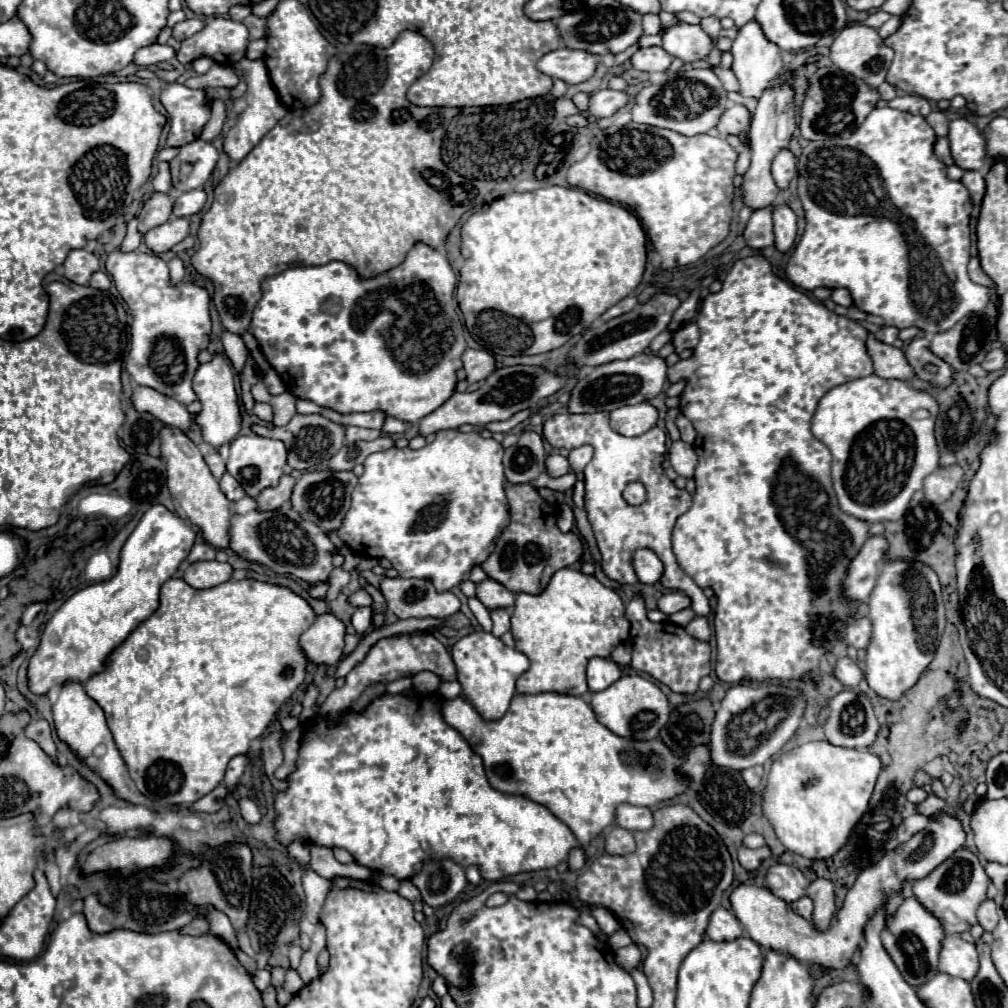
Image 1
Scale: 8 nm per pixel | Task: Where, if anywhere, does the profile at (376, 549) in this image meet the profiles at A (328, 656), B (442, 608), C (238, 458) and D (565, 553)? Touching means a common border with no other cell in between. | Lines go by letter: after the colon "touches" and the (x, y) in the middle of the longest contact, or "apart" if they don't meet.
A: apart
B: touches (426, 580)
C: apart
D: touches (504, 525)

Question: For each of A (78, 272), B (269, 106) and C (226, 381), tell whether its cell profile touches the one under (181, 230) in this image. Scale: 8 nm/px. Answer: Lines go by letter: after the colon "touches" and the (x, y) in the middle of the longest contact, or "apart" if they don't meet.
A: apart
B: apart
C: apart

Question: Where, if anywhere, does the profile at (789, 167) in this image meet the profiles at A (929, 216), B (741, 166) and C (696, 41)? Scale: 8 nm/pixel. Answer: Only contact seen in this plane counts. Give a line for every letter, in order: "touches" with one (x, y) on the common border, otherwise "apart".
A: touches (796, 167)
B: apart
C: apart

